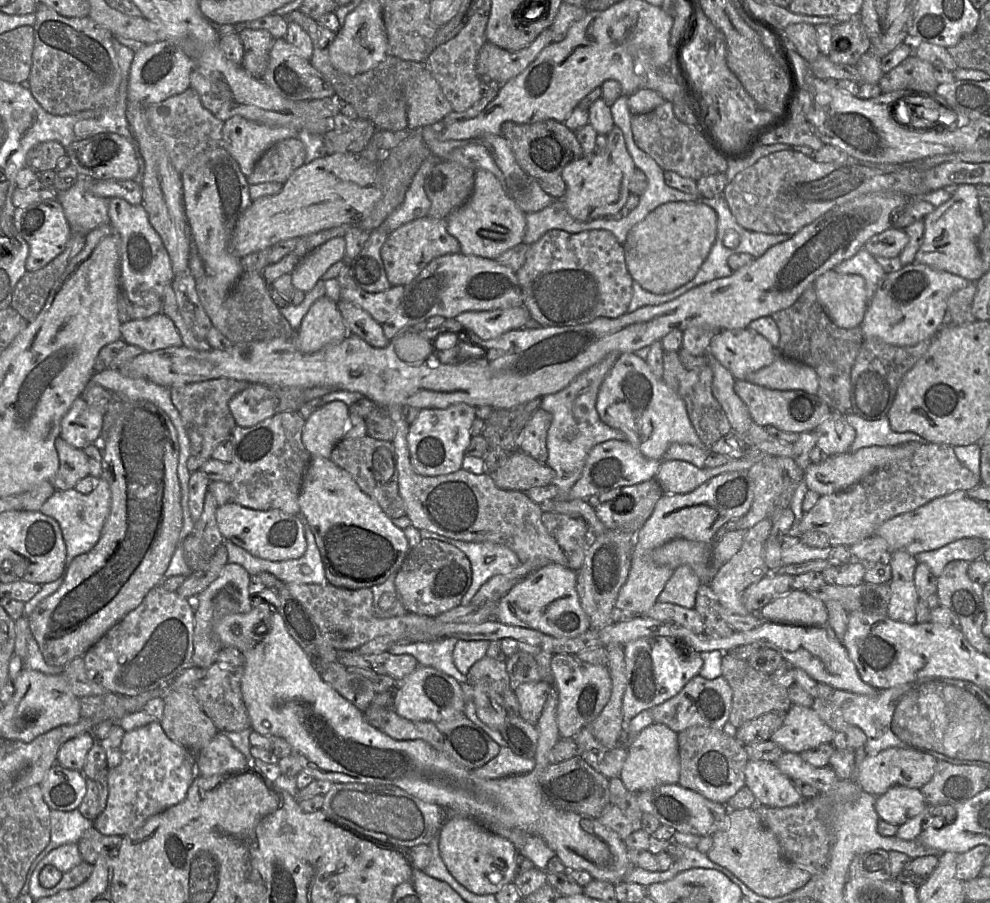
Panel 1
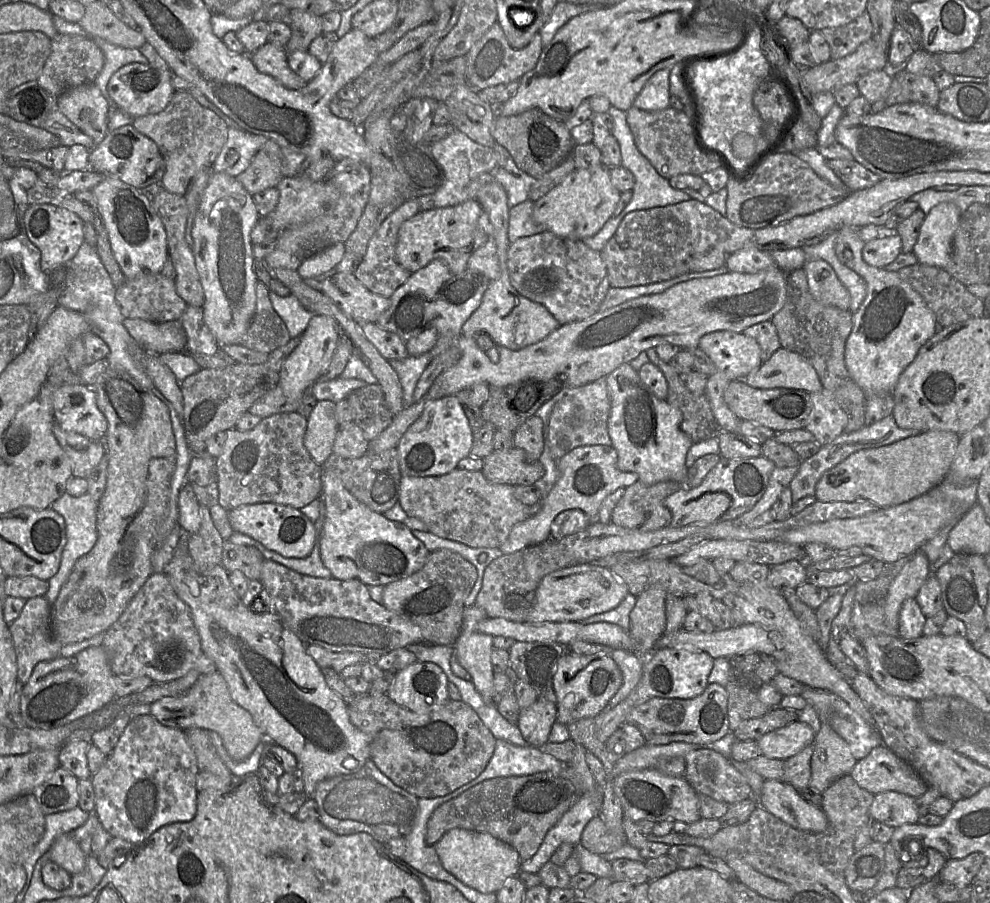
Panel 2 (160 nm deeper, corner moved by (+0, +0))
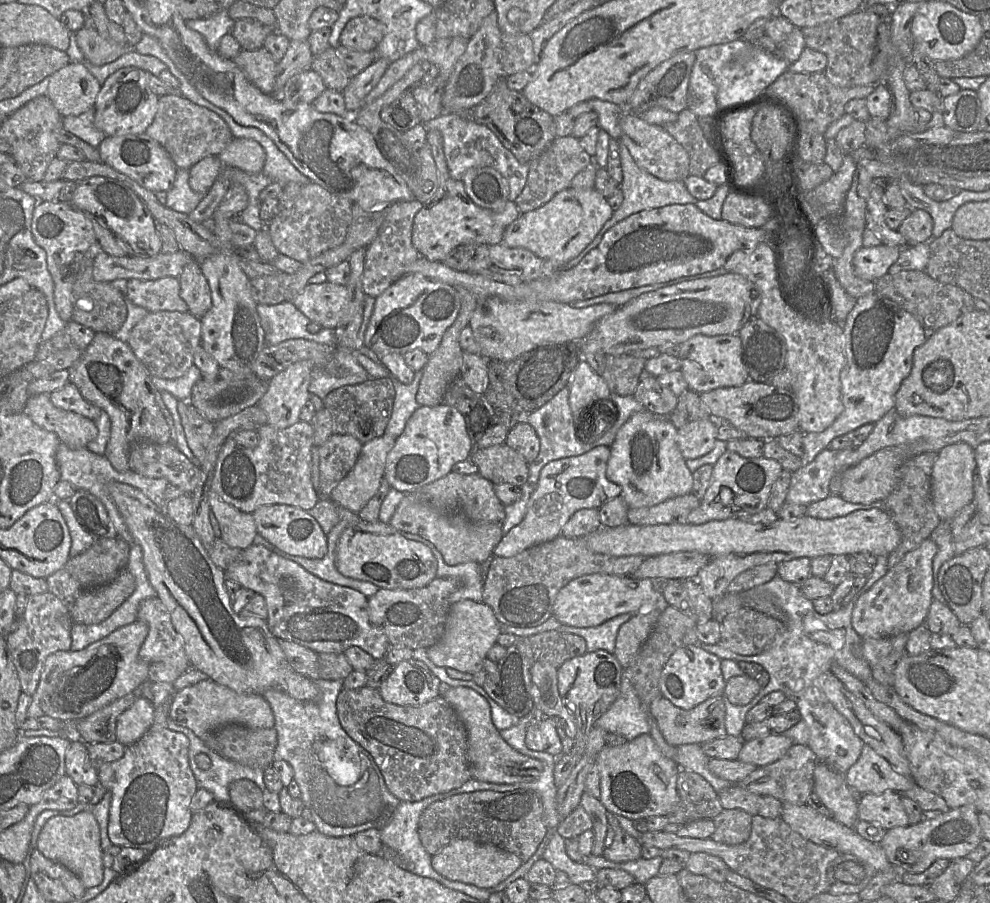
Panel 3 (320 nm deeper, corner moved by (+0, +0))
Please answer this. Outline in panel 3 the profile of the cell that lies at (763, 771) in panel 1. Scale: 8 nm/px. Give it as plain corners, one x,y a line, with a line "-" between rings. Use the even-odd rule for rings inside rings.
782,803
780,817
803,838
826,848
834,849
840,854
855,855
868,862
876,871
885,871
893,866
879,843
877,844
866,840
854,828
847,827
832,817
822,815
807,804
794,805
791,803

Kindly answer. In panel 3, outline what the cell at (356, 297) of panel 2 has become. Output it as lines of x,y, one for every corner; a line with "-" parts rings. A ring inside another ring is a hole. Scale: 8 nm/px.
328,281
307,284
291,301
311,322
334,329
351,319
351,303
345,285

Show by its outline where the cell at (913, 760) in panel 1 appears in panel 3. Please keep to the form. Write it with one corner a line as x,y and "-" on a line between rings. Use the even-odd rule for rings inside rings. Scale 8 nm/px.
864,744
858,760
848,769
844,778
859,795
885,791
901,793
916,785
911,777
898,772
867,744

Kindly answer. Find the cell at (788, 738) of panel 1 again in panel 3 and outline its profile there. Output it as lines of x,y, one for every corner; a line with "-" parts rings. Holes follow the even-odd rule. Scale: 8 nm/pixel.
783,734
758,737
743,743
737,759
762,767
782,758
793,745
793,741

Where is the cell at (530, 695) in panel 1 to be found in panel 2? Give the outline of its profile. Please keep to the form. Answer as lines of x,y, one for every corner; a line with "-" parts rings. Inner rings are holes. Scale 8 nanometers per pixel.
537,699
521,710
518,728
528,745
540,748
549,741
552,726
557,722
557,704

